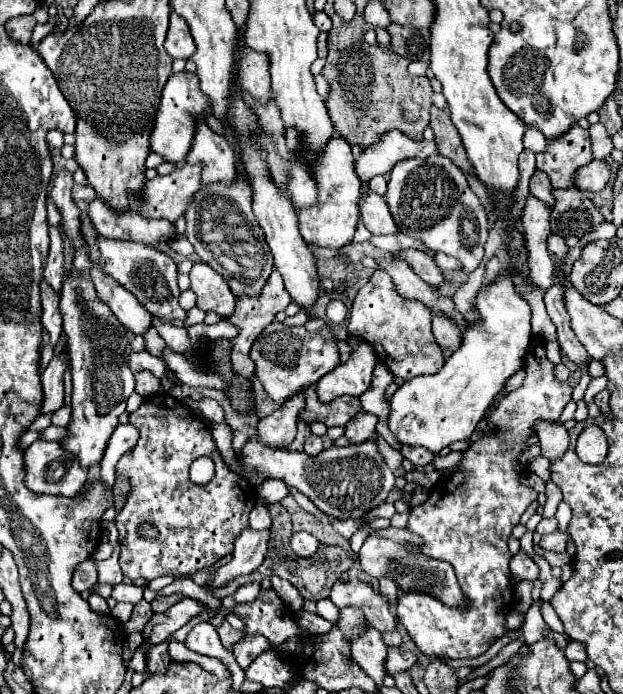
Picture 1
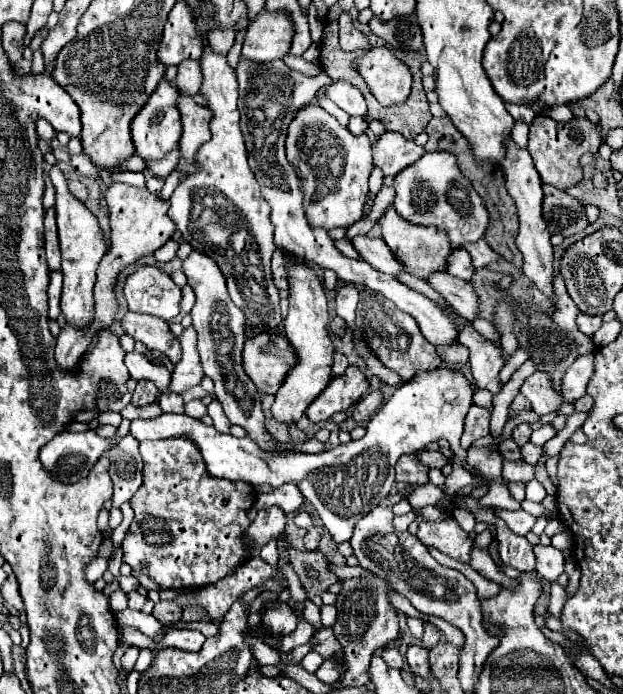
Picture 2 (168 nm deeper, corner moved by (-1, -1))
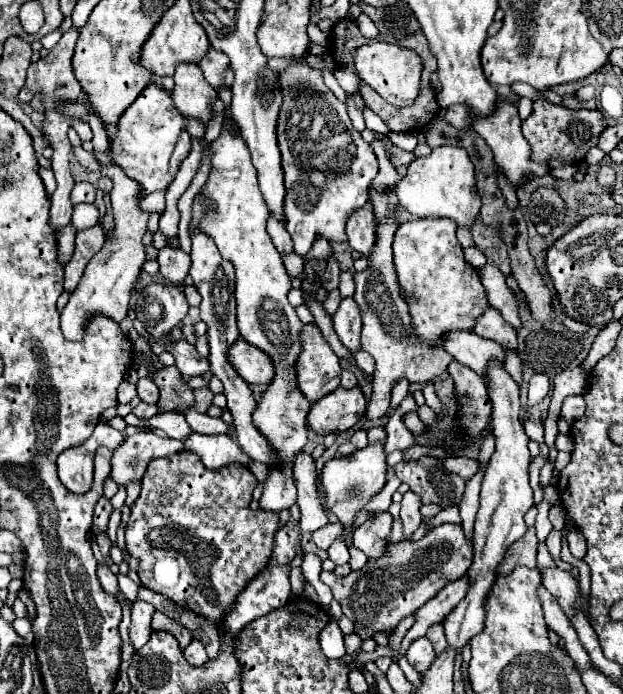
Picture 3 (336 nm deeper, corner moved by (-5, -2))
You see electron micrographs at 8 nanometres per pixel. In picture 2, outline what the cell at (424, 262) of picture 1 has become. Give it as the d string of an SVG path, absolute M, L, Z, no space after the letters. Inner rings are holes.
M434 271L426 277L430 287L438 291L452 309L456 309L464 319L472 321L478 317L478 297L468 281L462 281L446 271Z

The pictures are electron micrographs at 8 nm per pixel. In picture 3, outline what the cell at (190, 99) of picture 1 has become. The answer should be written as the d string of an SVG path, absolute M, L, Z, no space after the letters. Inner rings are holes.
M158 84L146 86L110 132L112 162L142 186L142 196L156 190L166 190L170 186L182 160L190 152L190 144L192 138L186 130L182 114L174 108L170 94Z

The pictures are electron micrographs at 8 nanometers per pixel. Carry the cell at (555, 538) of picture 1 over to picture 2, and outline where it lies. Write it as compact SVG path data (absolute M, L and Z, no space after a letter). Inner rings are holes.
M536 545L536 571L546 579L546 581L556 581L556 577L564 571L564 555L560 549L554 545Z

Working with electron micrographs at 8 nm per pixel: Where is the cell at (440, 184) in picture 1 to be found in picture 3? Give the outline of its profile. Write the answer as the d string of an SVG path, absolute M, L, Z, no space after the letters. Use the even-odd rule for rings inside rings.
M442 146L434 148L430 156L416 158L410 166L406 176L396 184L396 194L402 210L408 210L416 218L450 218L458 226L472 226L480 200L474 188L474 168L468 158L468 152L458 146Z

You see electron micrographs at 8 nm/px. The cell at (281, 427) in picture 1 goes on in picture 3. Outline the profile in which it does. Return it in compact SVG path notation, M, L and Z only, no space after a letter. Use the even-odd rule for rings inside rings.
M316 324L304 326L302 330L302 352L296 370L298 386L312 404L340 386L340 360Z

